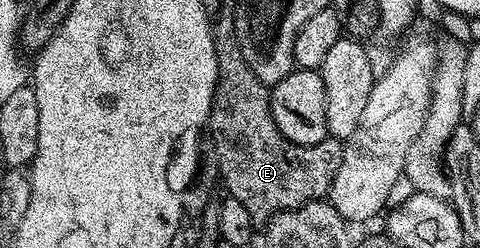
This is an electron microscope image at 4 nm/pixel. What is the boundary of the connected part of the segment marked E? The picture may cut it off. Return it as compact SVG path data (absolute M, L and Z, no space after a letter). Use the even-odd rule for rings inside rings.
M217 17L212 33L219 82L215 84L206 128L211 129L211 141L215 144L213 161L221 185L223 183L226 192L237 199L237 203L243 204L257 223L270 221L273 214L283 209L295 209L306 201L326 198L337 175L337 167L341 167L344 142L330 135L316 145L295 145L286 141L281 131L277 131L277 123L273 123L268 86L253 75L241 54L235 17L231 17L227 25Z

